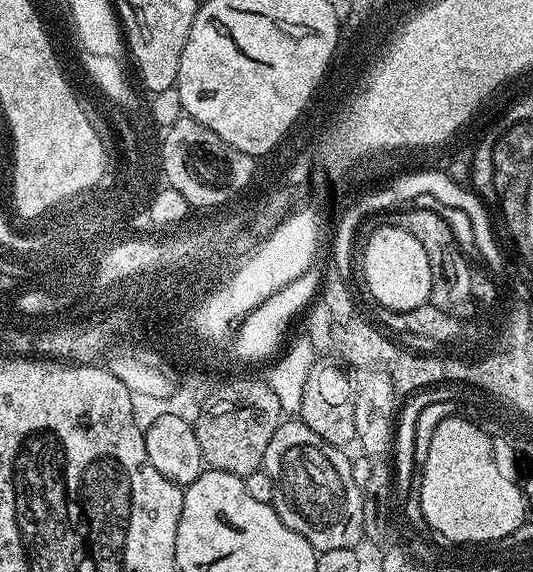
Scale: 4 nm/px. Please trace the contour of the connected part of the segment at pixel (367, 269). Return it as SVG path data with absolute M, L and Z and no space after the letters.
M375 226L372 231L374 232L367 237L366 248L362 251L362 279L374 298L373 302L394 312L417 311L418 308L429 304L432 293L432 265L428 265L428 253L424 253L420 241L416 241L412 233L399 227Z

